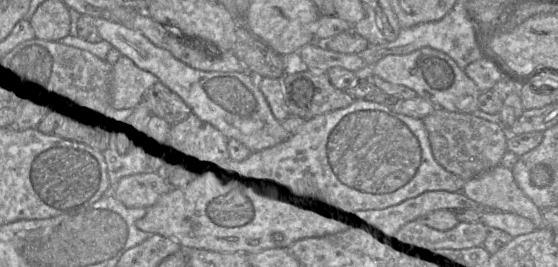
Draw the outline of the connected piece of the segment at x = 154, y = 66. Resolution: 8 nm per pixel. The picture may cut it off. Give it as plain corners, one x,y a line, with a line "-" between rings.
96,18
95,25
102,40
117,48
142,70
155,75
161,83
180,96
202,121
212,124
229,139
245,144
255,152
271,148
291,135
276,119
258,87
258,79
249,72
215,72
192,68
166,49
157,47
141,32
122,23

